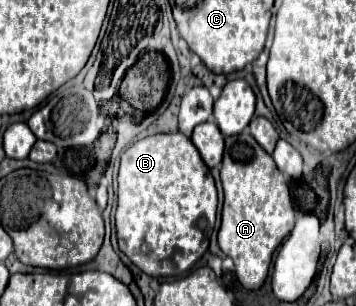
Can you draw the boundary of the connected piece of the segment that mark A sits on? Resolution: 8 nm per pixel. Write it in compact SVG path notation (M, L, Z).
M248 130L226 138L220 180L224 188L224 206L222 224L218 230L218 246L234 260L238 282L244 288L258 290L268 276L272 254L292 232L296 222L296 208L288 182L276 168L272 156L262 150Z

